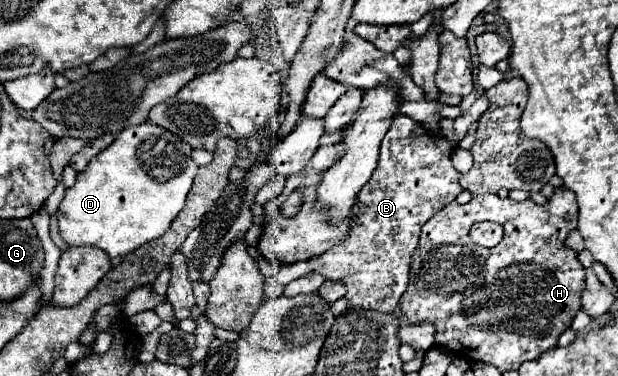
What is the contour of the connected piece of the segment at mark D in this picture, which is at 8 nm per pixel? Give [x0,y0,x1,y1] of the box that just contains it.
[57,123,197,259]

